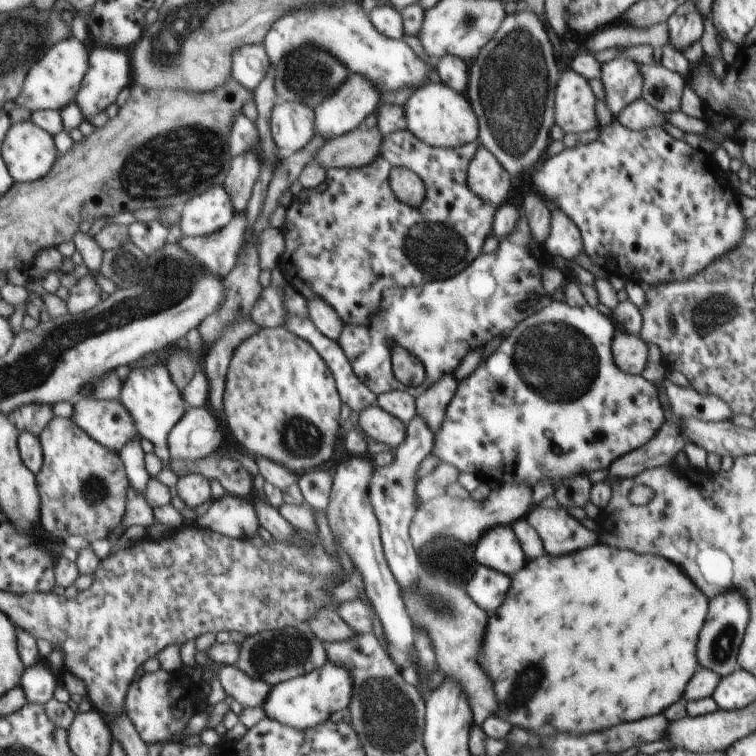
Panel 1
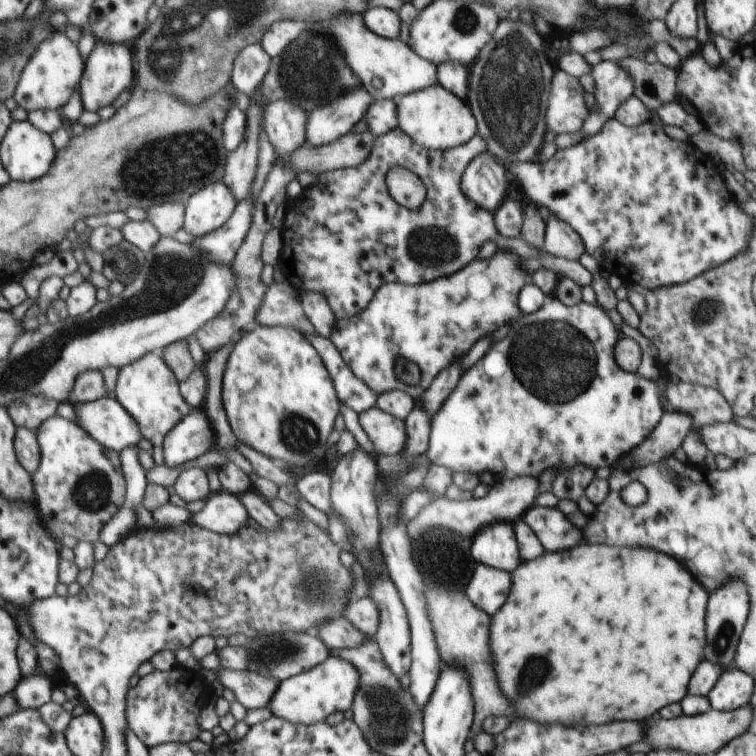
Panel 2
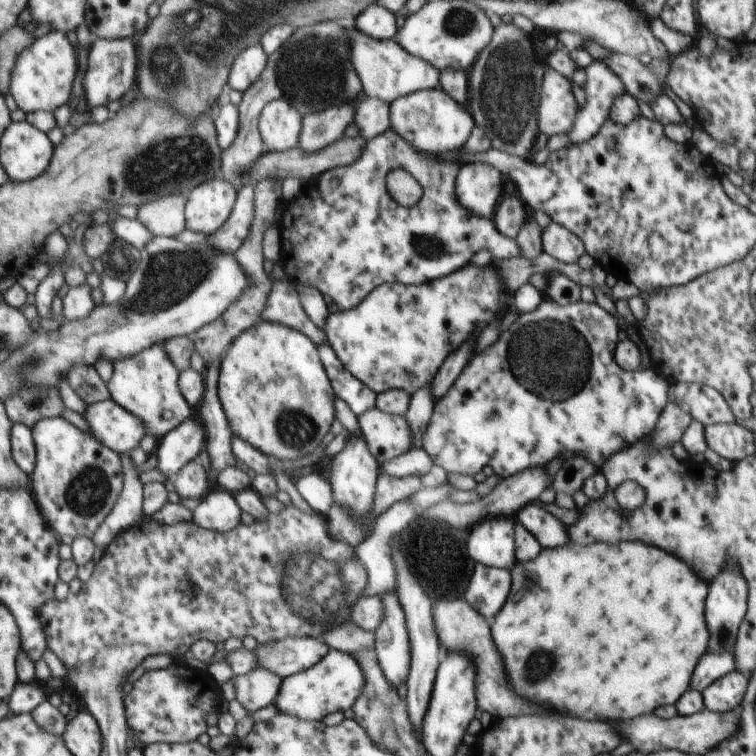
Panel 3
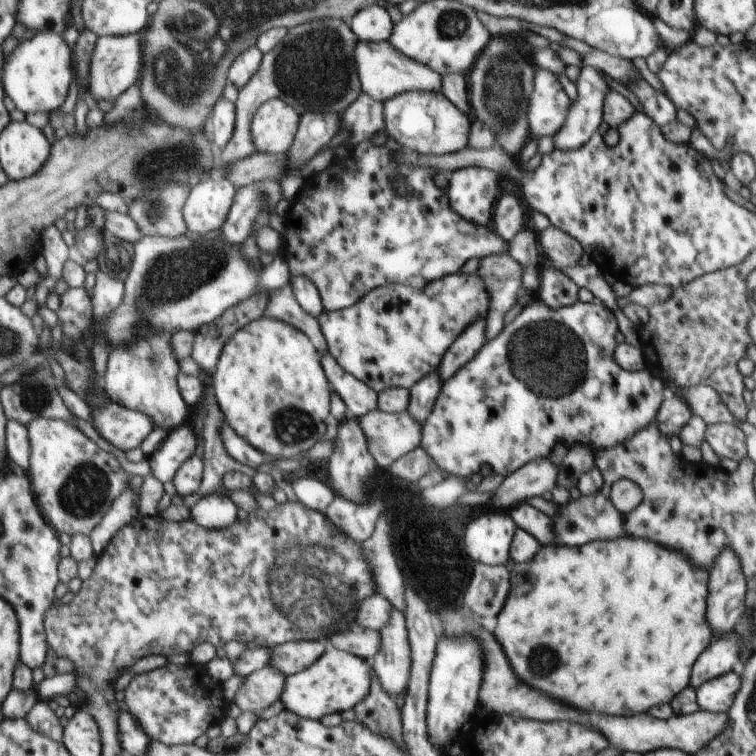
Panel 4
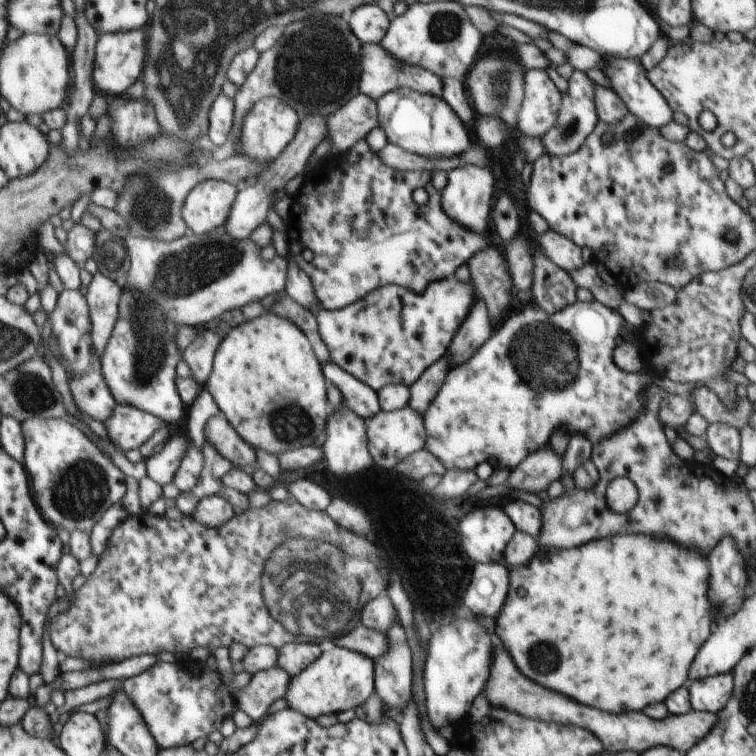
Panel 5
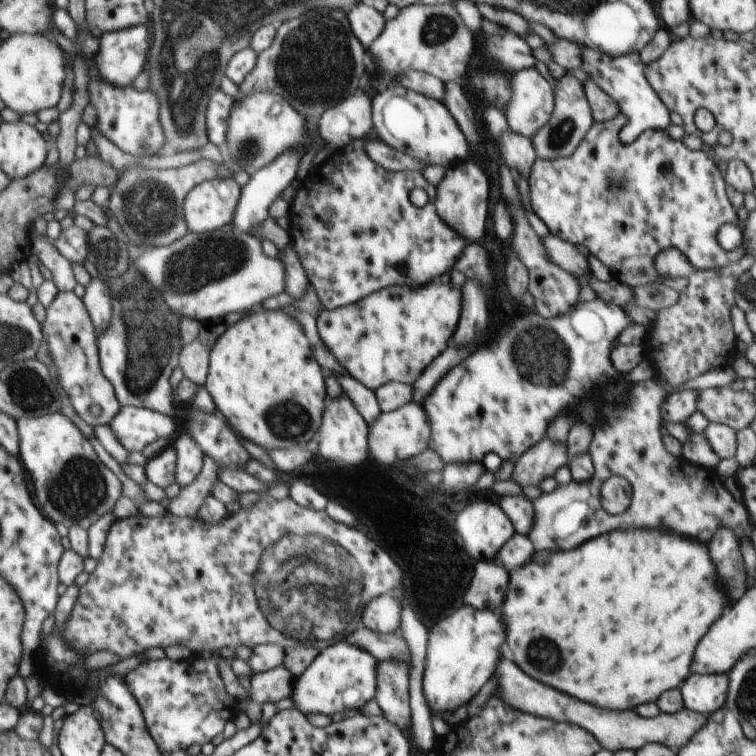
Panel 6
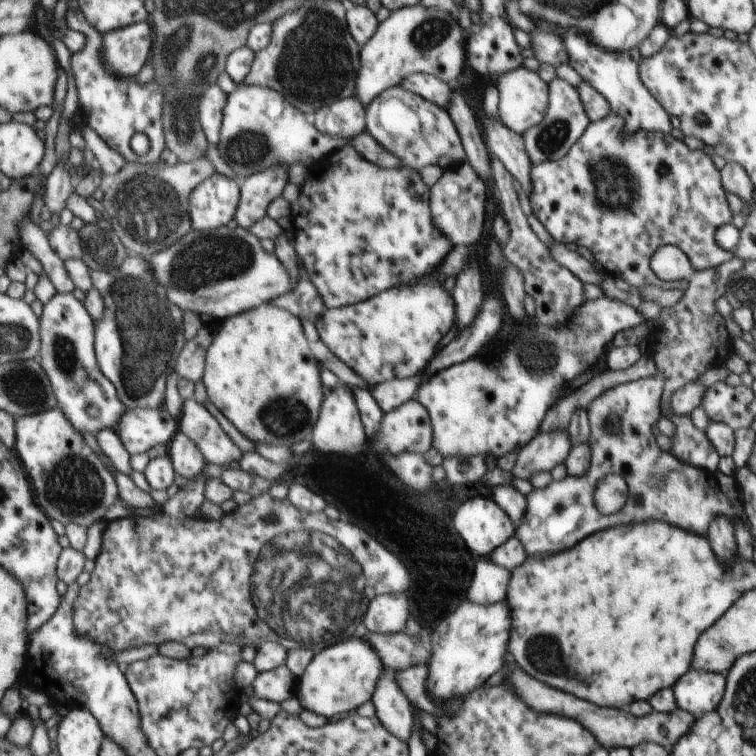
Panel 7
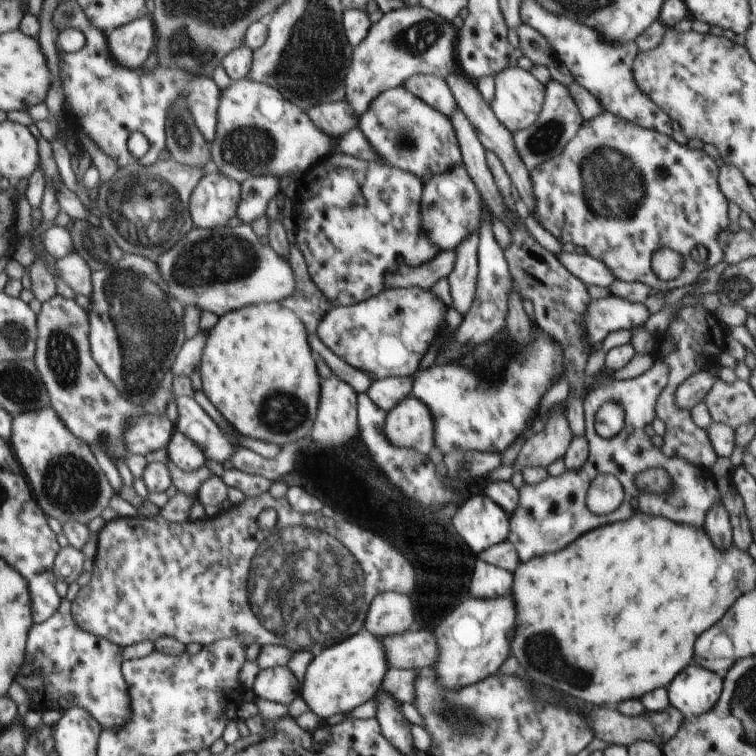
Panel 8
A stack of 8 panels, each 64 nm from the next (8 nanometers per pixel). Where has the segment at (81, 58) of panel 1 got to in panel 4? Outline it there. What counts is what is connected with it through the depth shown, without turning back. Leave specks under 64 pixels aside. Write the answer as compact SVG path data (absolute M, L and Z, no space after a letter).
M53 31L37 33L31 40L23 40L6 58L4 65L4 88L16 108L26 115L58 111L72 82L70 56L72 52L68 44Z

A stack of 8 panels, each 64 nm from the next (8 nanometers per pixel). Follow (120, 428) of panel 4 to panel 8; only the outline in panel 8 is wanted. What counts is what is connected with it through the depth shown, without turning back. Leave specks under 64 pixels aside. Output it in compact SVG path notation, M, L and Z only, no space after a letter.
M166 412L160 415L136 417L124 434L126 448L132 454L155 452L164 449L171 441L174 433L175 423L168 419Z

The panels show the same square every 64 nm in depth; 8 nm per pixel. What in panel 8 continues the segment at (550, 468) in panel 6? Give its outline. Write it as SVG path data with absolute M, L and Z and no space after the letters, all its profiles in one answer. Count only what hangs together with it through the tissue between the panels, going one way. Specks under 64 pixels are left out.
M554 410L545 422L545 430L528 436L513 464L514 472L523 472L525 468L550 466L550 463L563 458L572 442L565 412Z

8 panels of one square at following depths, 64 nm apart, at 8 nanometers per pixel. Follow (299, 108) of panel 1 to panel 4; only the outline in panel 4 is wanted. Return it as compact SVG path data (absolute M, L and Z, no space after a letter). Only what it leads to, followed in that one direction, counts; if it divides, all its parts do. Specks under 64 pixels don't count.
M280 98L267 100L256 111L250 130L258 153L282 154L292 146L300 115Z

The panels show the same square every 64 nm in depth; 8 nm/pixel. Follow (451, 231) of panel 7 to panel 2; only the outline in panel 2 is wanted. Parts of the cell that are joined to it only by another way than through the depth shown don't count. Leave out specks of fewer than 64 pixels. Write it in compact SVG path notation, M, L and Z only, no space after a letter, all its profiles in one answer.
M489 152L476 156L462 174L460 190L467 200L492 215L507 198L506 170L492 158Z

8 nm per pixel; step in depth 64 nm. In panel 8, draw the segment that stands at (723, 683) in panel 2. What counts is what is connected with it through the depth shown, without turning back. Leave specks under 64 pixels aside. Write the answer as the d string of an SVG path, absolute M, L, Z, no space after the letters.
M692 662L666 687L672 707L699 718L712 710L723 691L723 678Z

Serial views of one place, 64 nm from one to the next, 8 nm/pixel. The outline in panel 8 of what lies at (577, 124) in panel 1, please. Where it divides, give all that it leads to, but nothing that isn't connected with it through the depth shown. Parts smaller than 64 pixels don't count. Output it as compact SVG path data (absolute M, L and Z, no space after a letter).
M506 67L495 76L495 95L491 109L502 124L511 132L528 128L536 122L544 104L546 87L530 71L521 67Z

